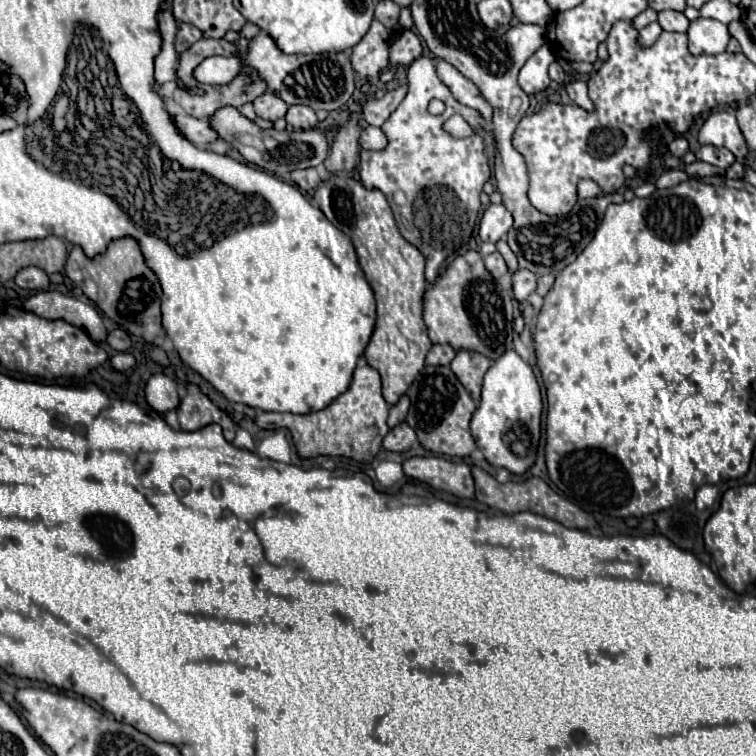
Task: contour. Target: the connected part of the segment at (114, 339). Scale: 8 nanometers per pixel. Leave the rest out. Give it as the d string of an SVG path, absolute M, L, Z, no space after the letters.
M116 328L108 334L108 344L116 350L116 352L126 352L130 348L130 336L122 330L122 328Z

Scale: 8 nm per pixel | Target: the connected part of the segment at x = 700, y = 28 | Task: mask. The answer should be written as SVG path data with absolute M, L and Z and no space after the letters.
M698 18L688 28L688 50L694 56L722 54L722 52L726 52L728 40L730 40L728 26L718 20Z

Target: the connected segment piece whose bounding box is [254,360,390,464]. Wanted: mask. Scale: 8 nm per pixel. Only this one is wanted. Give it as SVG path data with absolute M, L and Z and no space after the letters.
M360 360L350 388L344 394L340 394L328 408L306 416L258 410L254 422L262 430L278 430L278 428L290 430L292 442L300 458L346 456L354 458L356 462L370 464L378 454L378 450L382 448L382 440L390 430L386 418L388 418L388 404L382 398L380 374L374 368L370 368L364 360Z

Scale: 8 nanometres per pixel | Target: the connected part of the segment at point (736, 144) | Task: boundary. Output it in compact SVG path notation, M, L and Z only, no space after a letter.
M712 112L710 118L706 118L704 126L700 128L698 136L700 144L714 144L728 148L738 162L744 162L748 154L746 140L736 122L736 114L732 112Z

